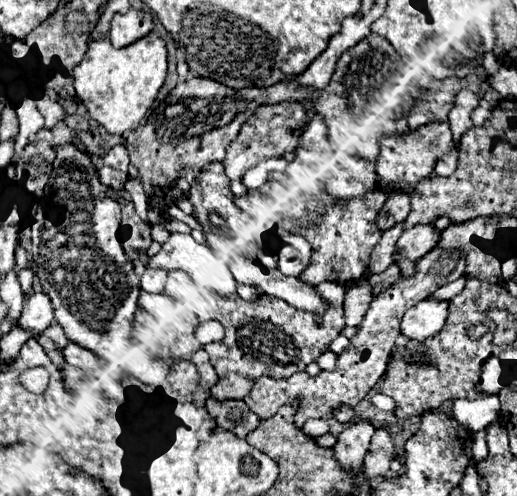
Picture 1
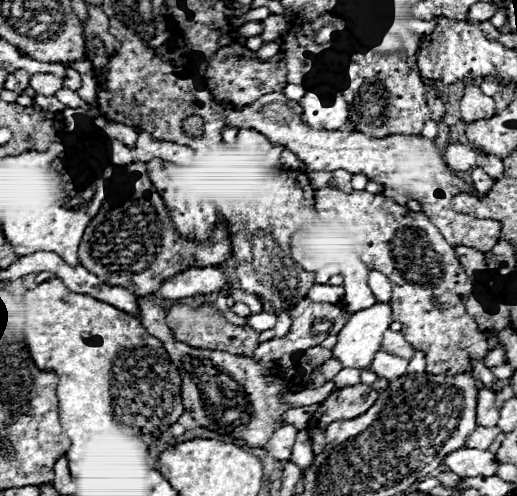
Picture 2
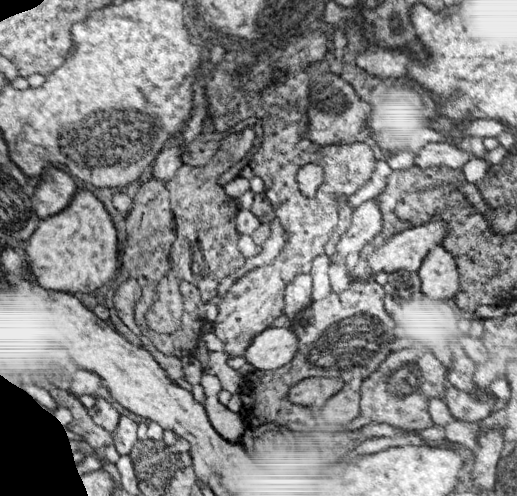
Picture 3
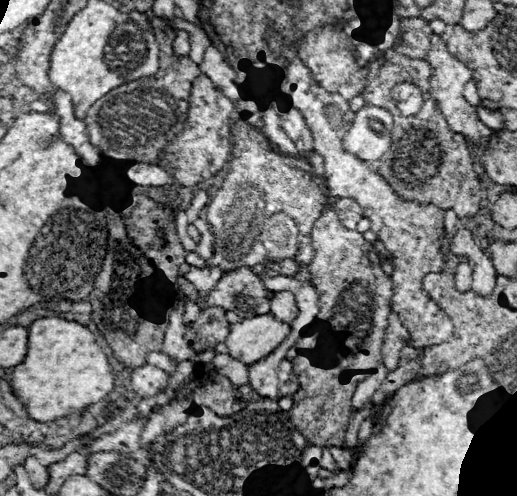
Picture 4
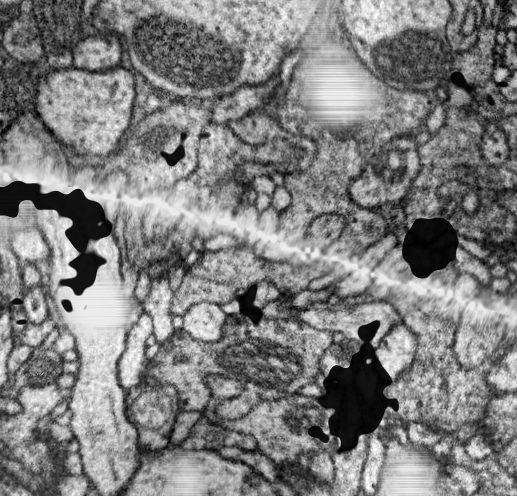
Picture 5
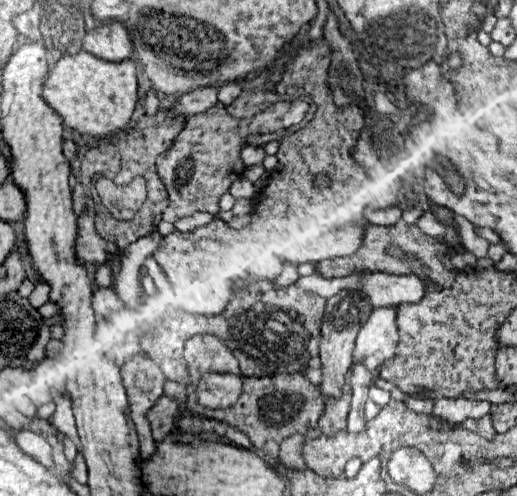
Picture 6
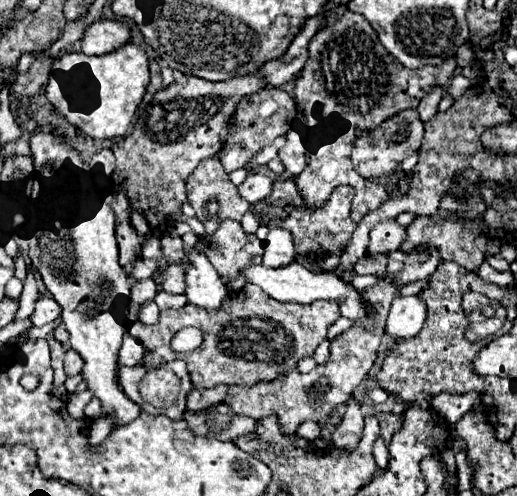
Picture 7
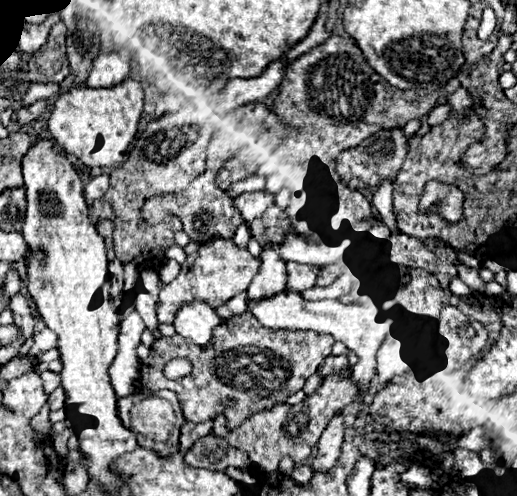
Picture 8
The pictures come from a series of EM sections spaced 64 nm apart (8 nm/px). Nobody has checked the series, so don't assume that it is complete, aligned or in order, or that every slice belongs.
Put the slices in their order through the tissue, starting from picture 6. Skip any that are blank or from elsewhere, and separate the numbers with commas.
6, 3, 5, 8, 7, 1, 2, 4

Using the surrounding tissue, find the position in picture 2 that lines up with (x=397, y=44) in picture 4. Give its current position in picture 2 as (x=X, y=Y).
(x=297, y=21)

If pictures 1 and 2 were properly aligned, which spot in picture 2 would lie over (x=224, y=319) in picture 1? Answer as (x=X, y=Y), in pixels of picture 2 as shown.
(x=418, y=296)

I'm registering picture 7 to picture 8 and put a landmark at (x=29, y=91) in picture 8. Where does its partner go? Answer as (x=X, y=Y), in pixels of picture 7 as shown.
(x=25, y=58)

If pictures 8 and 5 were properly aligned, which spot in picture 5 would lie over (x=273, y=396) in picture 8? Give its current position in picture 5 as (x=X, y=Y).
(x=278, y=386)

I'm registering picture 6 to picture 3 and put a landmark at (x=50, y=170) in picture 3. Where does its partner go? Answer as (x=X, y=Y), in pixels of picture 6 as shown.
(x=116, y=23)

